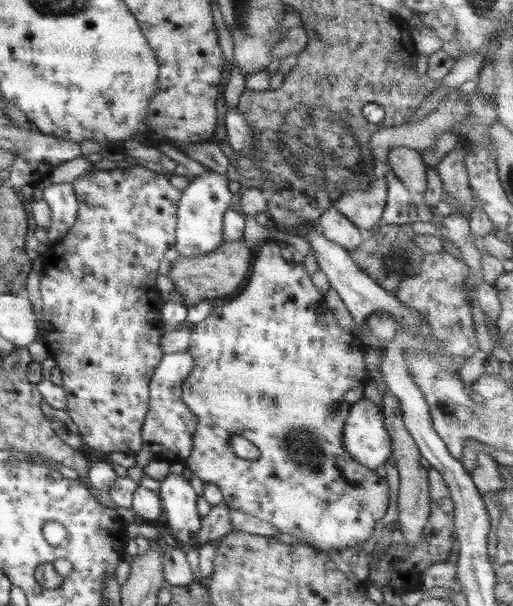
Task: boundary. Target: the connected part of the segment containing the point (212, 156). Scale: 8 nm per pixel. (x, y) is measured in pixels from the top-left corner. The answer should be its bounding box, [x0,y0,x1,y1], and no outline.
[184,65,233,175]

